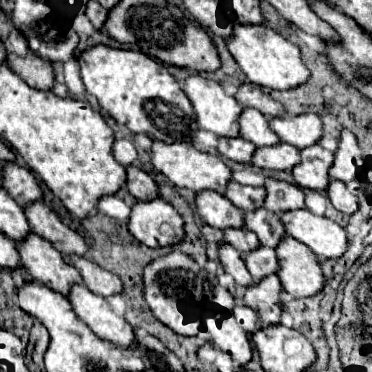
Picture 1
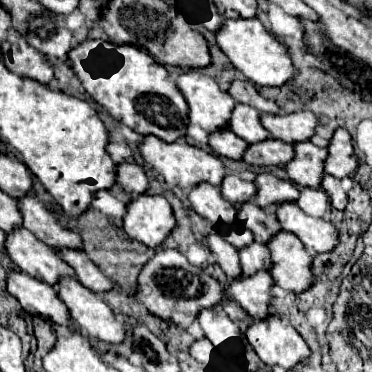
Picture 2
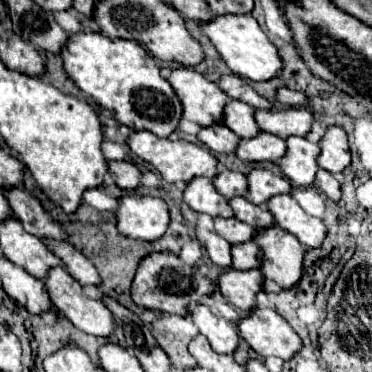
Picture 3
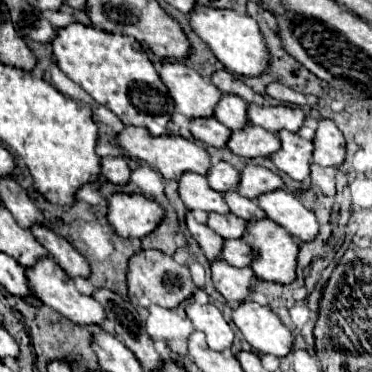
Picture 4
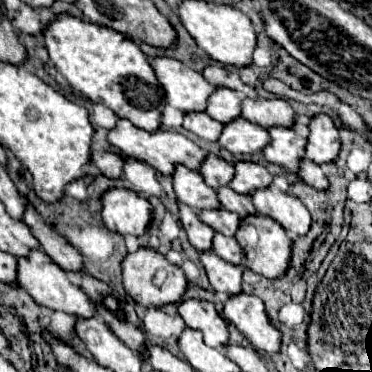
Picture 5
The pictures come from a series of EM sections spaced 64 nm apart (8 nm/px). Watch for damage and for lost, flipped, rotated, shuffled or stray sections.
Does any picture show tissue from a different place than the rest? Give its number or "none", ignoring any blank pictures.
none

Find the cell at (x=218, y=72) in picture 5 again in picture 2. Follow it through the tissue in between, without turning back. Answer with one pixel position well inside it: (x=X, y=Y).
(x=243, y=92)

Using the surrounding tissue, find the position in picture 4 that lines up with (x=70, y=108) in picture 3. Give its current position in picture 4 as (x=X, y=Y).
(x=70, y=108)

